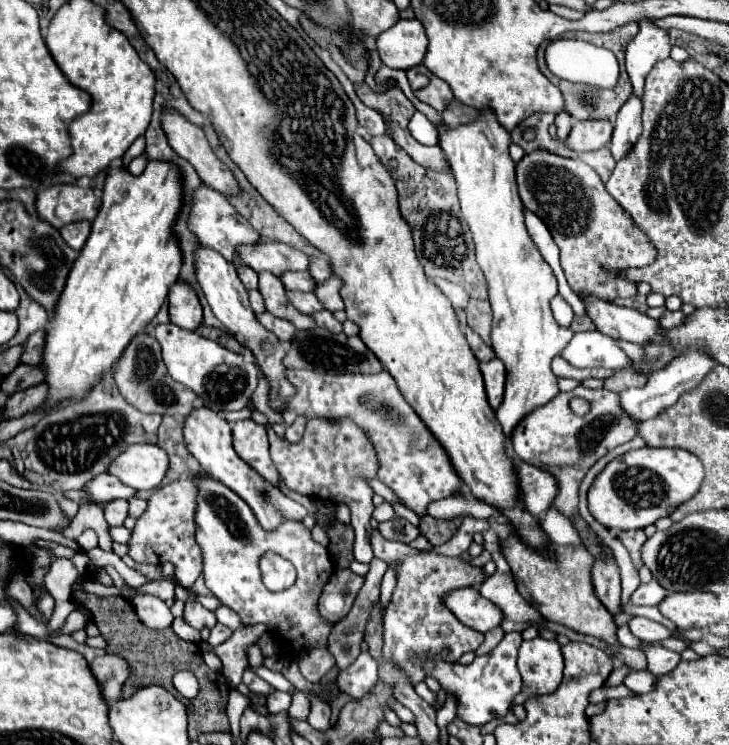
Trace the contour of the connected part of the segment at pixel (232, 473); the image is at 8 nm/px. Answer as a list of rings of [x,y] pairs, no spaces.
[[[206,406],[194,408],[185,421],[183,437],[188,451],[197,459],[201,468],[211,478],[223,482],[237,496],[241,496],[247,502],[247,506],[253,510],[259,524],[267,532],[275,530],[281,522],[287,522],[287,520],[301,522],[307,516],[305,506],[287,498],[277,486],[271,486],[271,482],[263,480],[263,476],[259,476],[251,466],[247,466],[247,462],[243,462],[237,456],[237,452],[233,450],[233,444],[231,444],[231,426],[217,412],[209,410],[209,407]]]

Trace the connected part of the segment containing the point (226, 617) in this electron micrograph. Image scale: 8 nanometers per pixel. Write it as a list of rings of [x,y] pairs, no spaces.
[[[221,606],[221,608],[215,612],[215,616],[217,616],[217,620],[219,620],[221,624],[229,626],[231,630],[237,630],[237,628],[241,626],[241,618],[239,618],[231,608],[227,608],[227,606]]]

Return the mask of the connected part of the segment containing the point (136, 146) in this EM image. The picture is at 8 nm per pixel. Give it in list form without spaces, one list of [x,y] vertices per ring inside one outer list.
[[[144,135],[140,136],[133,142],[133,144],[129,147],[127,152],[122,158],[122,166],[128,169],[129,163],[136,158],[137,156],[141,155],[145,150],[145,137]]]

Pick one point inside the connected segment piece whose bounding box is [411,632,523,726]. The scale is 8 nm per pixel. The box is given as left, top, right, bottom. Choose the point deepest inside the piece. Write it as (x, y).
(486, 687)

